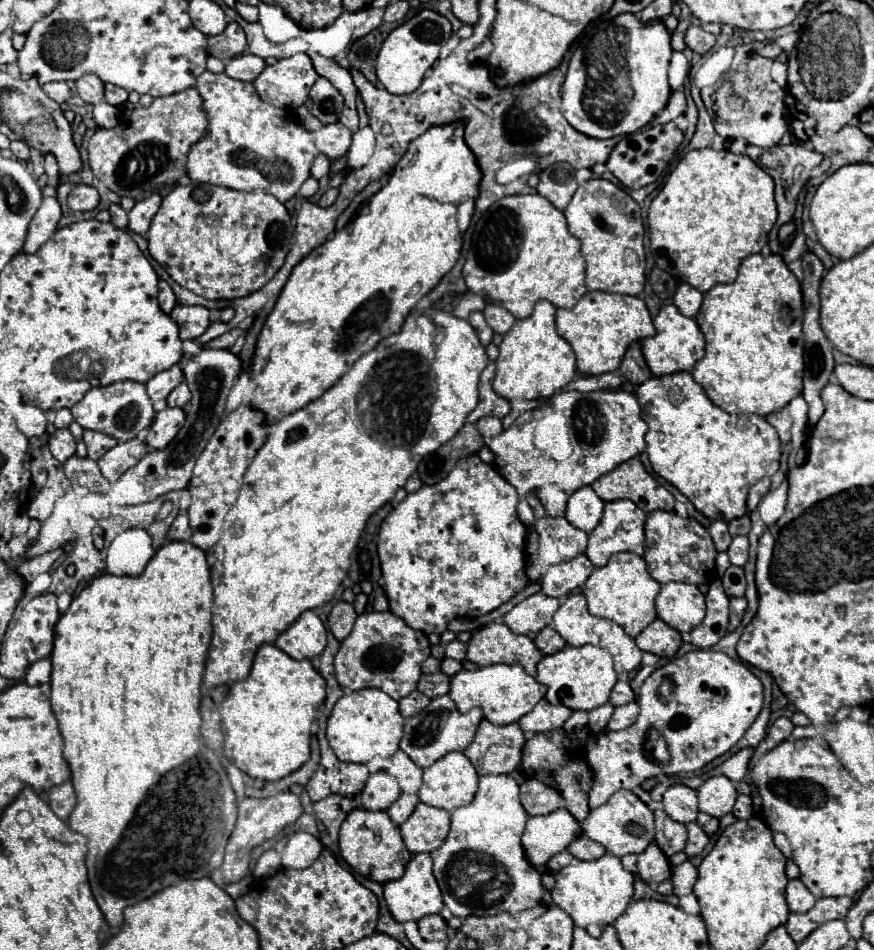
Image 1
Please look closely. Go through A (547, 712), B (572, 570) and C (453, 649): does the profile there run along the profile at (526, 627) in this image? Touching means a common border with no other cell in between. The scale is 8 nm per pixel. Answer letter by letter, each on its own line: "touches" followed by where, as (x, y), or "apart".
A: apart
B: touches (550, 596)
C: apart

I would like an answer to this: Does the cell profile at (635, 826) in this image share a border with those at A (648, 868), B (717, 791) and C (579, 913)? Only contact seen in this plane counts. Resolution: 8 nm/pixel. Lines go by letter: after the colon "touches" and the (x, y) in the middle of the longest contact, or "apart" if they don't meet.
A: touches (646, 847)
B: apart
C: touches (613, 854)

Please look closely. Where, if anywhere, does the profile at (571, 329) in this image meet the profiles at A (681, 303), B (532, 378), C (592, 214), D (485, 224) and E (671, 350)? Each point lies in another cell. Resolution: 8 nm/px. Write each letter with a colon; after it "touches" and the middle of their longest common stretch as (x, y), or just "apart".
A: apart
B: touches (566, 341)
C: touches (614, 293)
D: touches (575, 304)
E: touches (654, 331)

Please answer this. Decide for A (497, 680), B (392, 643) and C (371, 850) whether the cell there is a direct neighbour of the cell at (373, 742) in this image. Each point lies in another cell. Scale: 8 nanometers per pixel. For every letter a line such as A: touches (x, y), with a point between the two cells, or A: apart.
A: apart
B: touches (372, 687)
C: apart

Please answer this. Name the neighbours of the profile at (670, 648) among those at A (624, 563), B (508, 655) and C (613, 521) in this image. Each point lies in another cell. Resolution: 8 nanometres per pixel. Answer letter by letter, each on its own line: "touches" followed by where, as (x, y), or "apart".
A: touches (645, 627)
B: apart
C: apart

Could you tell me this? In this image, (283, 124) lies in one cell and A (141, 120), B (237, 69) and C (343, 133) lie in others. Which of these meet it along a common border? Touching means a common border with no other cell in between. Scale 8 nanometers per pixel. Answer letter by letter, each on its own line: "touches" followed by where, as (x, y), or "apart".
A: touches (202, 133)
B: touches (236, 79)
C: touches (315, 144)

